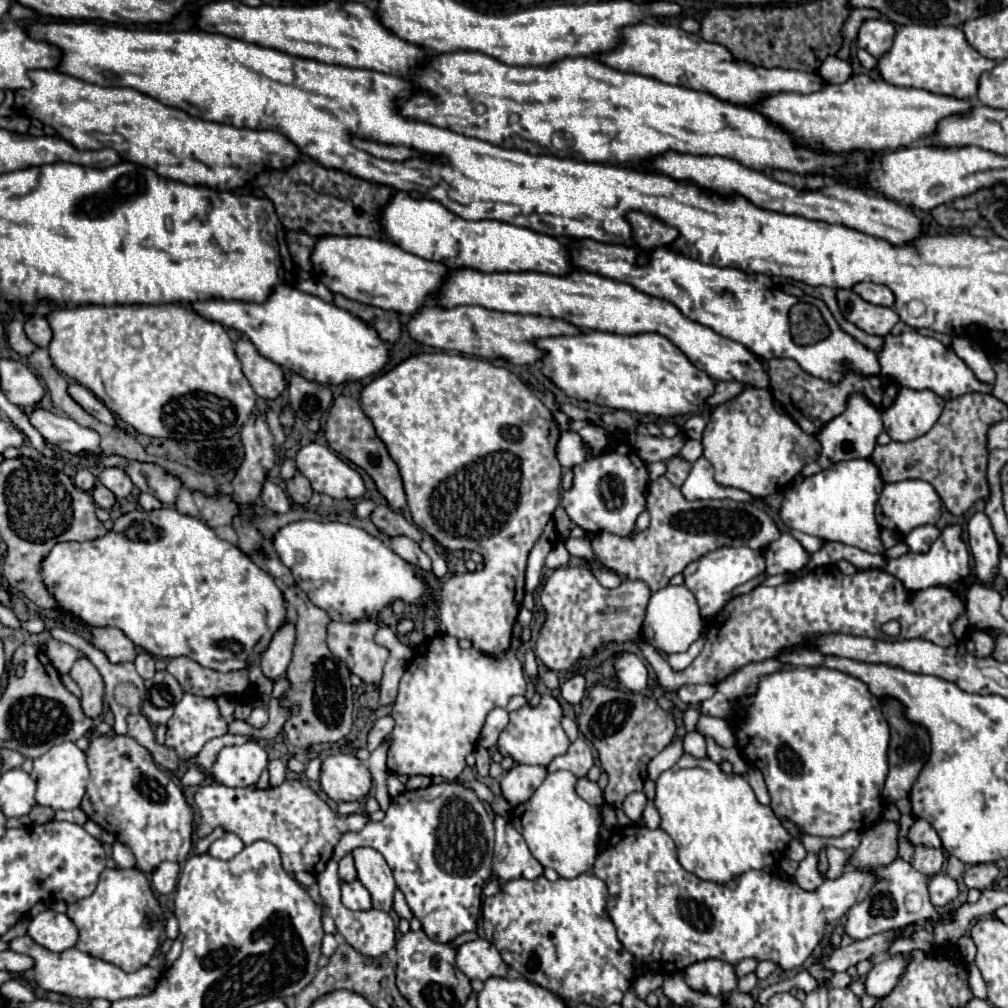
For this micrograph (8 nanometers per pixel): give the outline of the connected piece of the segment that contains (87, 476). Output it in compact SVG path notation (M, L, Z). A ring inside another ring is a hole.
M80 470L76 476L74 476L74 484L82 490L92 490L94 484L96 484L96 478L90 470Z

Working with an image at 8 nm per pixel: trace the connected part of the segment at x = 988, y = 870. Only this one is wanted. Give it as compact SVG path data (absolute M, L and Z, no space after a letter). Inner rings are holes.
M976 864L968 866L968 870L964 872L964 884L968 888L984 890L994 884L996 876L999 876L999 869L994 864Z

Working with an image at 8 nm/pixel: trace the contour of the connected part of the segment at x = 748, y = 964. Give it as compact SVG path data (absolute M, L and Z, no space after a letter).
M754 958L738 962L738 964L736 964L736 978L744 978L746 974L754 972L754 970L756 970L756 966L758 966L758 960L754 960Z

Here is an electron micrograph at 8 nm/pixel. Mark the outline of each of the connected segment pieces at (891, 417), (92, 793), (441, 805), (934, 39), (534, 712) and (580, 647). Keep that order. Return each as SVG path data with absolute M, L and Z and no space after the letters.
M902 388L894 404L882 412L884 430L892 440L914 440L936 424L942 408L944 400L932 390Z
M106 734L90 742L86 758L90 768L90 782L80 804L86 816L106 832L120 838L120 842L134 852L138 870L142 870L144 874L152 874L154 868L164 860L184 862L192 850L192 808L188 806L180 786L154 764L150 752L128 734Z
M452 782L452 784L430 784L422 790L406 790L398 798L392 798L386 818L380 822L368 822L362 832L344 832L334 848L334 860L354 848L374 848L378 850L394 872L398 888L404 892L412 914L422 922L422 930L434 942L452 942L464 932L474 932L478 924L478 914L482 908L482 888L492 876L492 848L494 848L494 824L484 804L476 798L472 790Z
M902 26L892 48L878 58L876 70L884 82L902 88L920 88L958 100L970 100L976 96L978 78L996 66L994 60L980 56L964 38L960 28L954 26Z
M546 694L542 696L538 706L532 704L524 704L520 710L510 712L510 724L504 728L504 732L498 738L498 752L502 756L510 756L516 764L542 764L548 766L552 762L552 758L566 754L566 748L570 746L570 740L566 736L566 732L562 730L562 706L560 702Z
M585 563L556 568L540 592L546 622L538 634L534 652L550 670L566 672L580 658L592 658L608 642L622 644L636 640L648 598L650 588L648 584L642 584L642 580L626 580L620 588L608 590L598 584L590 566Z

